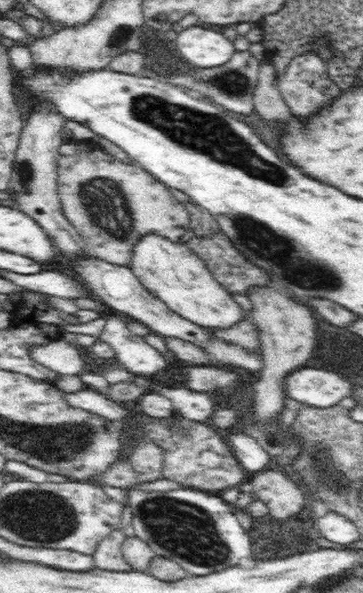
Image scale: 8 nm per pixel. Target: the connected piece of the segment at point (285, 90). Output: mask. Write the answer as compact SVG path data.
M306 51L290 59L288 65L284 68L282 77L278 77L278 79L279 89L286 105L302 123L314 119L324 107L330 107L343 92L328 75L326 60L321 59L314 51Z

